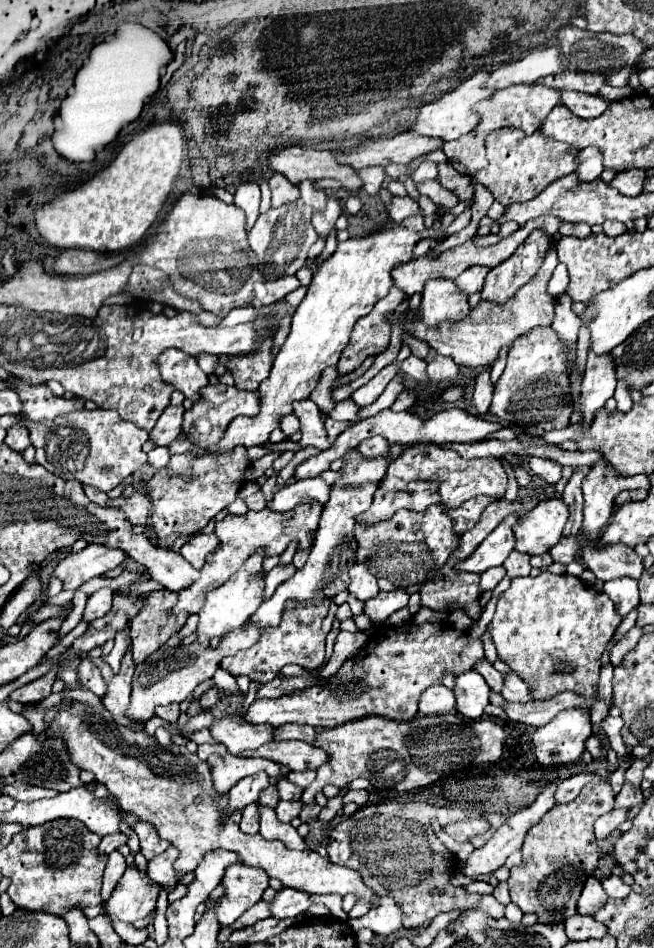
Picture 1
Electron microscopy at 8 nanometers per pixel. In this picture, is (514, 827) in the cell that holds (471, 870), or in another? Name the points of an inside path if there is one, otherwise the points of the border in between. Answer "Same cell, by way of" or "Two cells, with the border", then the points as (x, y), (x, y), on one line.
Same cell, by way of (482, 862), (509, 836)

